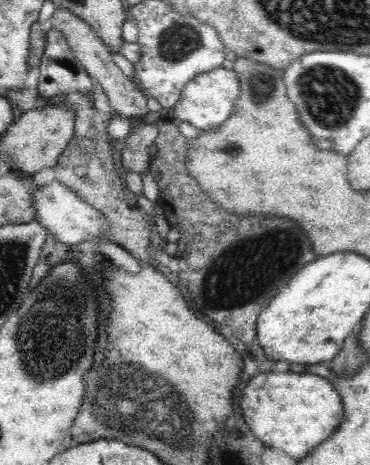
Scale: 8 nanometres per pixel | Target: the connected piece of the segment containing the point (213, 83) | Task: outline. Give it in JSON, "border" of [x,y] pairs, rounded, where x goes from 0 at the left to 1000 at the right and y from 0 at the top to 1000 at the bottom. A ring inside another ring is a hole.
{"border":[[[600,142],[586,144],[586,148],[549,157],[503,178],[484,217],[459,241],[468,243],[481,265],[505,260],[522,273],[557,284],[592,273],[624,247],[646,200],[646,168],[632,153]]]}

